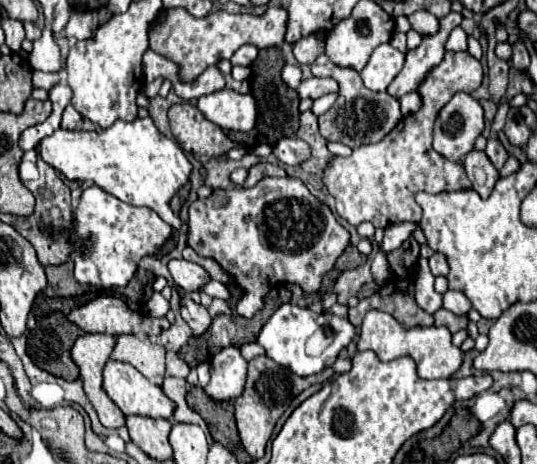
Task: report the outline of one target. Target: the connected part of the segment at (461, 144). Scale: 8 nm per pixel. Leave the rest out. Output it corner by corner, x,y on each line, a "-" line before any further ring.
459,92
443,106
443,110
437,116
435,134
433,134
433,148
441,156
445,156
447,160
463,162
463,158
473,150
475,138
483,132
483,128
485,126
483,126
483,108
481,108
481,104
475,98
471,98
469,94

